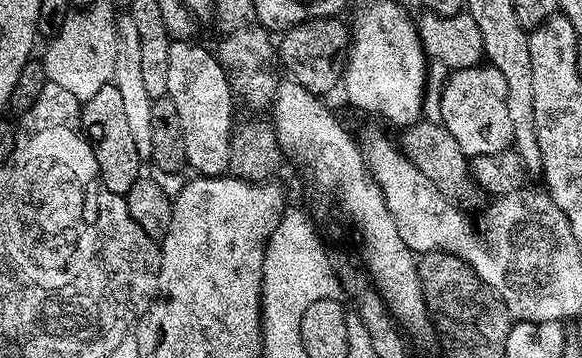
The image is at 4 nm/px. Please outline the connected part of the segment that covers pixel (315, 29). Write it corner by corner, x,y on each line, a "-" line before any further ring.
340,18
308,19
306,23
298,23
296,27
289,28
279,39
279,63
282,68
290,71
292,82
303,85
312,95
325,97
328,91
333,91
343,79
343,72
351,46
351,31
348,26
341,24

